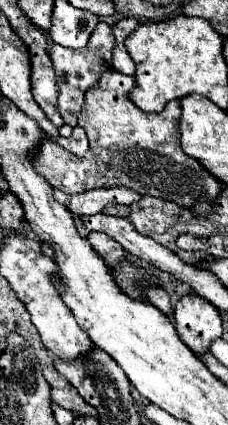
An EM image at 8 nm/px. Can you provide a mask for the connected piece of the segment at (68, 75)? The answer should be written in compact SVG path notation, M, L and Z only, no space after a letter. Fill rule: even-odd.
M100 22L84 48L72 50L72 48L50 44L48 56L52 60L56 80L58 80L58 92L60 92L60 96L58 96L58 112L64 118L64 122L74 128L78 112L82 108L82 100L84 100L86 90L92 88L98 82L100 74L104 70L108 70L110 64L112 64L112 30L110 30L110 26L106 22Z

